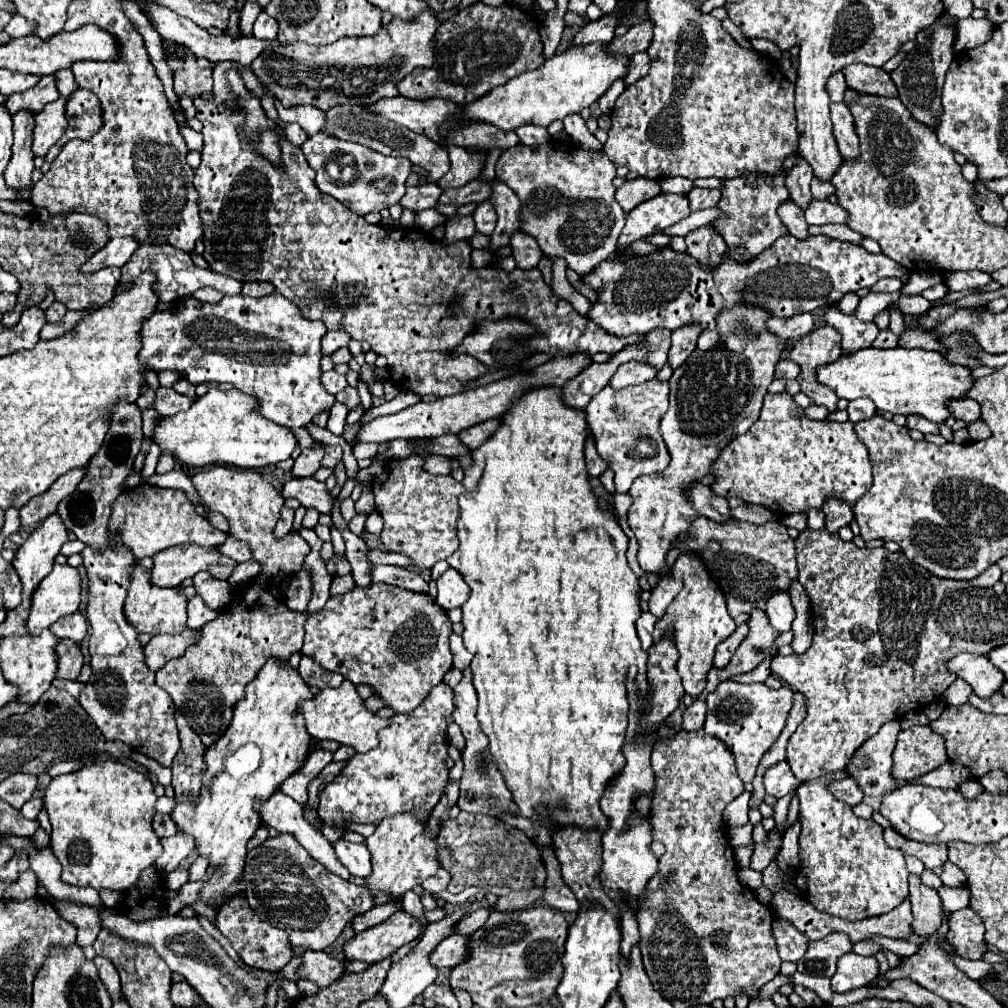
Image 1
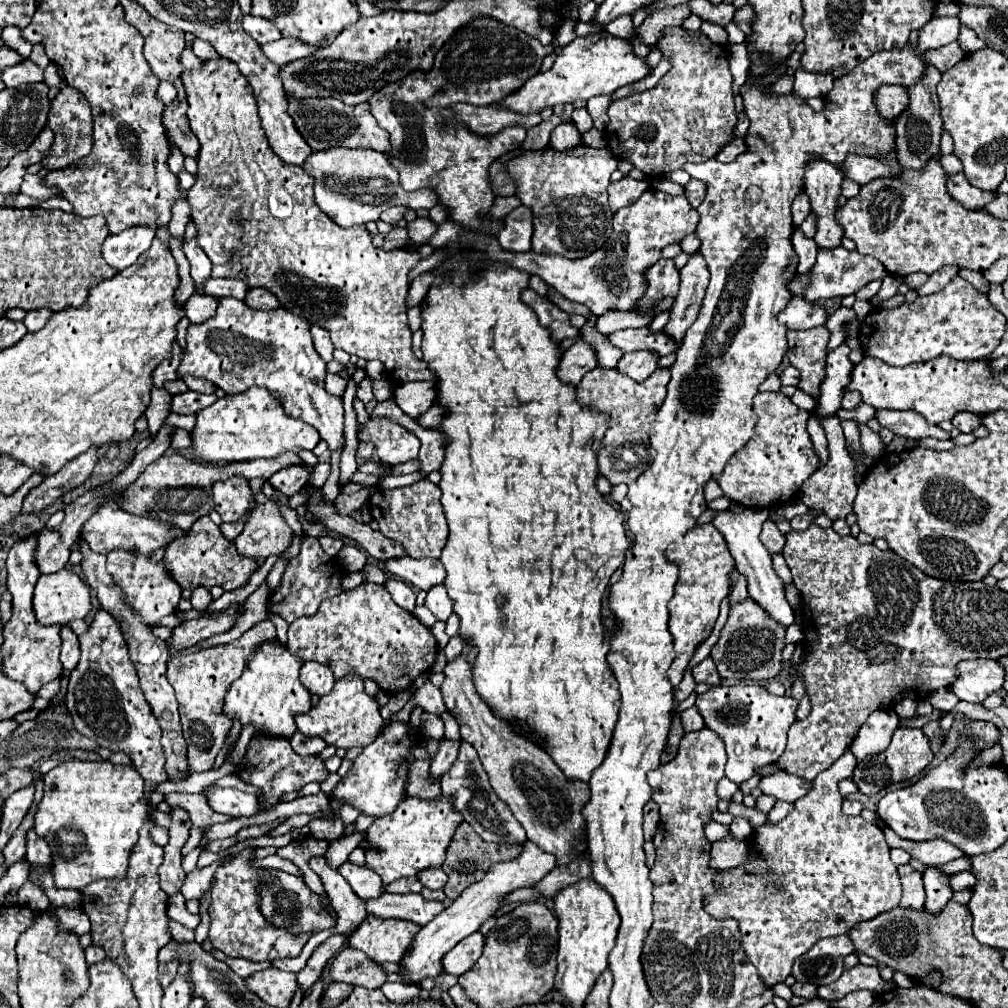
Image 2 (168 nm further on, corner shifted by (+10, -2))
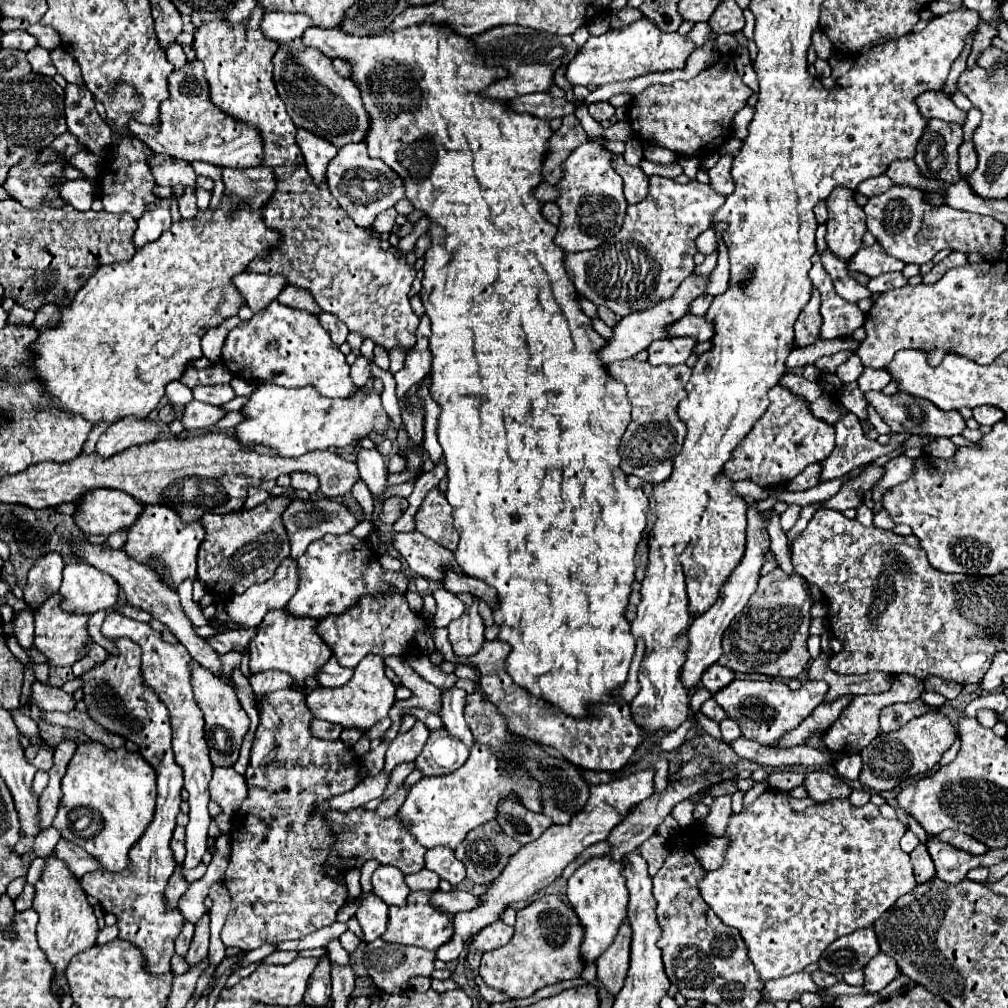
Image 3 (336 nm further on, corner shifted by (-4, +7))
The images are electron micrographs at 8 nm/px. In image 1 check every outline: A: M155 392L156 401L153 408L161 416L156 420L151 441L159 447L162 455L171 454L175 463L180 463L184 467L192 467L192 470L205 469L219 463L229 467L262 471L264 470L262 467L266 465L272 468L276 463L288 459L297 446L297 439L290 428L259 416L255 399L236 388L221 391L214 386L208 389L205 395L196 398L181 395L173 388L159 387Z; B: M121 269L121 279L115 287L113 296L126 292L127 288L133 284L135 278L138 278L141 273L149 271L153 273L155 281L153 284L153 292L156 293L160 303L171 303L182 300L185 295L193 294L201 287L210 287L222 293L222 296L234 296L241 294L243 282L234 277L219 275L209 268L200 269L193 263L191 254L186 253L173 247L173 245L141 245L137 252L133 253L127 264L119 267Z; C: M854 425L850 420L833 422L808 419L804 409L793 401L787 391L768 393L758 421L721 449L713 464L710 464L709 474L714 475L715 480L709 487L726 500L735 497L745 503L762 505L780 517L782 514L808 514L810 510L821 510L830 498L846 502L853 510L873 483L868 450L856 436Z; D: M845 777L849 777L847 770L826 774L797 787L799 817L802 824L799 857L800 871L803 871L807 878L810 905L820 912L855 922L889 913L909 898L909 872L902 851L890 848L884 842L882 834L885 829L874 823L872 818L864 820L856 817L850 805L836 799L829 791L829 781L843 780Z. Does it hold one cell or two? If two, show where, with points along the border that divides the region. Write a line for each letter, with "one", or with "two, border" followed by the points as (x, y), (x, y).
A: two, border (196, 398), (185, 410), (175, 412), (172, 415), (161, 416)
B: one
C: one
D: one

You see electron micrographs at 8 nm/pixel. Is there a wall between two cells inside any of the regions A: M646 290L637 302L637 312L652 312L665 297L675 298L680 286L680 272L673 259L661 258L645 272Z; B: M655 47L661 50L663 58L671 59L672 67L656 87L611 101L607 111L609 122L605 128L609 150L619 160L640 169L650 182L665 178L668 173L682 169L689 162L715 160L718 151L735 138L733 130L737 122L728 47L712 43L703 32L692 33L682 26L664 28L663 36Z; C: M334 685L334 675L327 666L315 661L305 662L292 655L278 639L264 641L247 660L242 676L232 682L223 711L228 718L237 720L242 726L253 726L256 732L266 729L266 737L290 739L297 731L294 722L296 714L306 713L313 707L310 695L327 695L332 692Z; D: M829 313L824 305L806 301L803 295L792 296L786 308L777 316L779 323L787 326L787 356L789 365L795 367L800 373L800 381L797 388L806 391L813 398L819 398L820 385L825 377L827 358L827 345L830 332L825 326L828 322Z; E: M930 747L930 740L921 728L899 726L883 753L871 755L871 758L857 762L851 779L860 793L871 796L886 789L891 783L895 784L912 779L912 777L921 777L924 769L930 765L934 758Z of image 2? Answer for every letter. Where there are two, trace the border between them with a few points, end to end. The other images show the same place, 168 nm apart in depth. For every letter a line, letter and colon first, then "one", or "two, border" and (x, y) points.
A: one
B: one
C: two, border (304, 661), (300, 667), (298, 677), (301, 684), (310, 694)
D: two, border (824, 326), (806, 328), (789, 329)
E: one

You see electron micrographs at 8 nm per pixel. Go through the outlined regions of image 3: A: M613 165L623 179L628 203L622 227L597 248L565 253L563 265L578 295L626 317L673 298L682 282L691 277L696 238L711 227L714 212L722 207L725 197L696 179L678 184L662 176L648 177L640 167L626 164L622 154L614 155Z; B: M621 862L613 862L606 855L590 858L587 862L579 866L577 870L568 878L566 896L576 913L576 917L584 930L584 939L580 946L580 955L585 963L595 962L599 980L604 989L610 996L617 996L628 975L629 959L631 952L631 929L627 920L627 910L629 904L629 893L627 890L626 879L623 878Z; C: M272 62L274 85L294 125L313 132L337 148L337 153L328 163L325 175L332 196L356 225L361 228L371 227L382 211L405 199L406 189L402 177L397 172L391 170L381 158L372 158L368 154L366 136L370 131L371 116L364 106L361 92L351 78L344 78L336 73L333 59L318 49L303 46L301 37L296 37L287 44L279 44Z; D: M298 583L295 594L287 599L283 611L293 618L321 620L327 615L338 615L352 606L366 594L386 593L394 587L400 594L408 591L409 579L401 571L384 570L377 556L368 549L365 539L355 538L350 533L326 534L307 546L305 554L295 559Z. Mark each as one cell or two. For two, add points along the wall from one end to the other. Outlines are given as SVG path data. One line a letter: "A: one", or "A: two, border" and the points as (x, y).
A: two, border (650, 177), (645, 196), (640, 201), (628, 205)
B: two, border (626, 918), (619, 926), (614, 939), (595, 963)
C: two, border (365, 141), (349, 142), (337, 149)
D: one

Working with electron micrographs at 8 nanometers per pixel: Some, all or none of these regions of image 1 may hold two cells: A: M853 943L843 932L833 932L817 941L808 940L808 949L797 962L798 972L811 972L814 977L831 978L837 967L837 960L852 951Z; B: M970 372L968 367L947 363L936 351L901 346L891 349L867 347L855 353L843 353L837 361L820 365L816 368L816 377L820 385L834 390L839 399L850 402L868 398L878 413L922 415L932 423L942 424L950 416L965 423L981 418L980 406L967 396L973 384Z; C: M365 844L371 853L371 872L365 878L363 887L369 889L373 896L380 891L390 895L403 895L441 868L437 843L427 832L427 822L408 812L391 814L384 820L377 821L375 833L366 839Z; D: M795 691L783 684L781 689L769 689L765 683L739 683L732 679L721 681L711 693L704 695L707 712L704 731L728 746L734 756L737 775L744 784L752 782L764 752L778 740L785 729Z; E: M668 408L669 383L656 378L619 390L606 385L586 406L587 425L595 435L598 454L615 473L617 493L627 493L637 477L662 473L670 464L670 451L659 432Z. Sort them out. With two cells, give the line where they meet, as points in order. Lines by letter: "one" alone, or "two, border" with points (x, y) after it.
A: one
B: two, border (966, 396), (954, 397), (945, 405), (951, 415)
C: one
D: one
E: one

